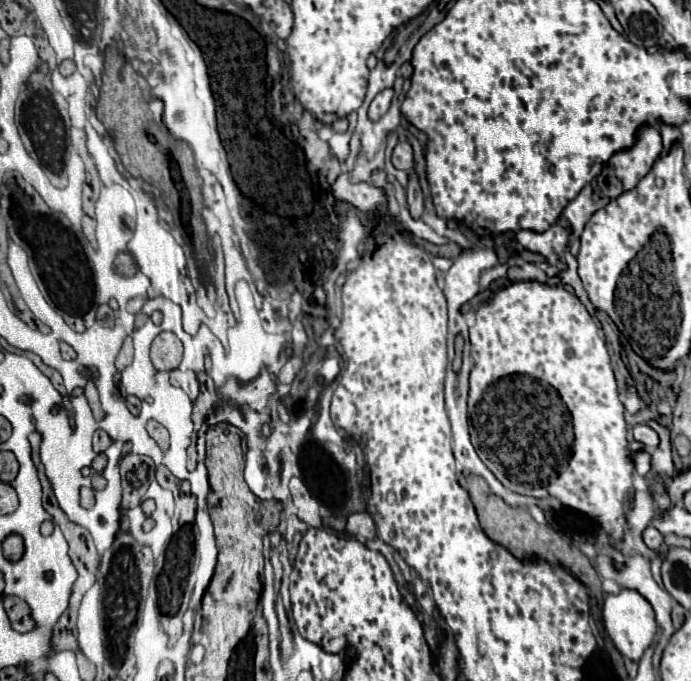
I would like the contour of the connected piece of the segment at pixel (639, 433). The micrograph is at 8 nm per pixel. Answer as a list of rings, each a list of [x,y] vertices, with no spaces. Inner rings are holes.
[[[640,424],[640,426],[634,426],[632,428],[632,434],[634,434],[634,438],[636,440],[640,440],[646,448],[656,448],[658,446],[658,434],[650,428],[650,426],[646,426],[646,424]]]

